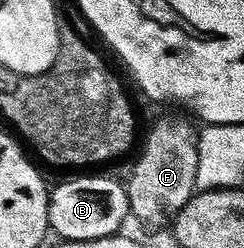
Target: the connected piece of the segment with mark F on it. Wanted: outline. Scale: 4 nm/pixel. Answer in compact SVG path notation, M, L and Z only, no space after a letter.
M164 115L151 127L128 181L129 212L146 225L165 225L194 195L200 173L199 134L184 118Z

